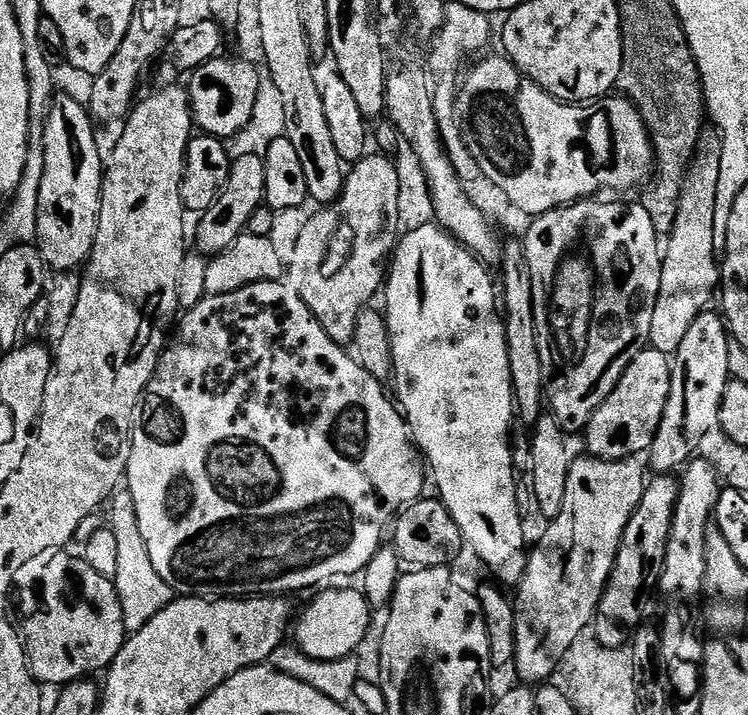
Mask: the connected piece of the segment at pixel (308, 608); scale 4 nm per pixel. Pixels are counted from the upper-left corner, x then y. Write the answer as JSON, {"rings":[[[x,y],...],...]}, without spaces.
{"rings":[[[336,586],[317,591],[317,596],[305,606],[304,613],[301,616],[299,613],[294,620],[295,647],[315,660],[341,660],[359,653],[360,643],[368,636],[368,623],[374,616],[363,591],[332,587]]]}

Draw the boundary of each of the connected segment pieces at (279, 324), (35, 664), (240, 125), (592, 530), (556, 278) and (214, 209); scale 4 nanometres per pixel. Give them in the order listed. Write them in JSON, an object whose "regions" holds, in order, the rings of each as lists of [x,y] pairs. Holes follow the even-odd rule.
{"regions":[[[[267,280],[230,294],[205,295],[198,306],[187,309],[183,316],[179,321],[180,329],[179,324],[175,329],[176,341],[165,347],[152,381],[144,389],[142,407],[132,421],[132,449],[126,473],[126,490],[134,498],[134,510],[138,510],[138,530],[142,530],[142,542],[146,542],[146,554],[150,554],[154,570],[158,570],[158,578],[169,584],[176,594],[196,594],[201,591],[199,588],[205,588],[216,598],[255,598],[283,597],[288,594],[284,592],[300,592],[303,588],[315,589],[327,585],[335,581],[332,580],[335,576],[363,573],[370,558],[374,558],[382,546],[383,540],[380,539],[384,531],[386,536],[394,517],[409,504],[421,499],[423,492],[420,491],[424,488],[421,461],[407,419],[390,396],[388,401],[385,385],[366,374],[355,356],[328,337],[314,314],[310,314],[306,302],[302,302],[296,293],[295,287],[287,282]],[[176,476],[188,476],[188,480],[192,480],[192,488],[196,488],[196,508],[188,512],[188,520],[172,520],[172,516],[168,516],[168,508],[164,508],[164,488],[168,488]]],[[[56,550],[51,554],[45,555],[39,560],[31,560],[26,562],[26,566],[22,566],[22,570],[16,572],[15,583],[28,584],[28,589],[20,596],[20,616],[24,621],[18,624],[19,631],[22,633],[22,643],[24,646],[24,655],[28,657],[28,670],[32,673],[32,677],[41,685],[56,684],[55,686],[63,686],[72,684],[75,680],[82,680],[91,677],[91,672],[103,673],[105,669],[111,665],[113,658],[124,649],[126,633],[124,630],[124,619],[122,618],[122,602],[116,593],[115,583],[109,577],[98,574],[98,570],[91,568],[86,561],[79,555],[67,556],[67,551]]],[[[213,58],[206,61],[202,67],[195,69],[187,77],[187,80],[189,80],[188,84],[186,83],[186,91],[188,94],[188,106],[192,111],[195,127],[203,135],[214,136],[218,140],[228,142],[236,137],[251,121],[251,114],[254,112],[255,99],[258,97],[259,82],[262,76],[258,71],[257,65],[251,64],[250,61],[241,58],[235,58],[235,60],[220,59]]],[[[587,454],[581,456],[581,460],[579,458],[573,459],[568,471],[568,477],[566,478],[566,498],[562,498],[562,510],[550,521],[544,537],[528,552],[528,565],[524,571],[524,577],[520,579],[518,585],[520,593],[517,591],[514,596],[514,607],[516,610],[516,655],[514,657],[514,669],[516,668],[517,674],[524,679],[521,681],[528,686],[536,686],[541,682],[547,681],[559,666],[560,660],[570,649],[570,646],[573,645],[578,634],[585,629],[588,623],[595,621],[596,613],[600,610],[600,599],[604,593],[604,588],[612,576],[612,569],[616,566],[616,555],[620,549],[622,534],[626,530],[626,526],[630,522],[630,518],[634,514],[638,502],[642,502],[642,494],[644,493],[644,485],[646,483],[646,475],[644,476],[646,464],[645,461],[643,464],[643,459],[599,460],[597,456]]],[[[585,198],[574,204],[566,204],[555,208],[545,216],[535,217],[528,228],[528,237],[523,237],[524,257],[530,270],[530,286],[534,302],[534,326],[538,330],[538,354],[542,358],[542,374],[544,375],[544,398],[550,415],[558,422],[558,426],[566,434],[583,433],[588,427],[590,418],[606,402],[608,395],[618,386],[626,366],[639,352],[649,347],[650,322],[654,318],[654,302],[658,298],[658,290],[662,282],[662,240],[654,230],[654,222],[650,222],[650,214],[646,214],[643,203],[607,204],[604,198]]],[[[263,155],[237,156],[231,161],[228,183],[224,185],[219,198],[199,217],[200,225],[196,228],[196,244],[205,257],[211,258],[226,250],[245,231],[244,228],[256,212],[265,203],[266,170]]]]}

